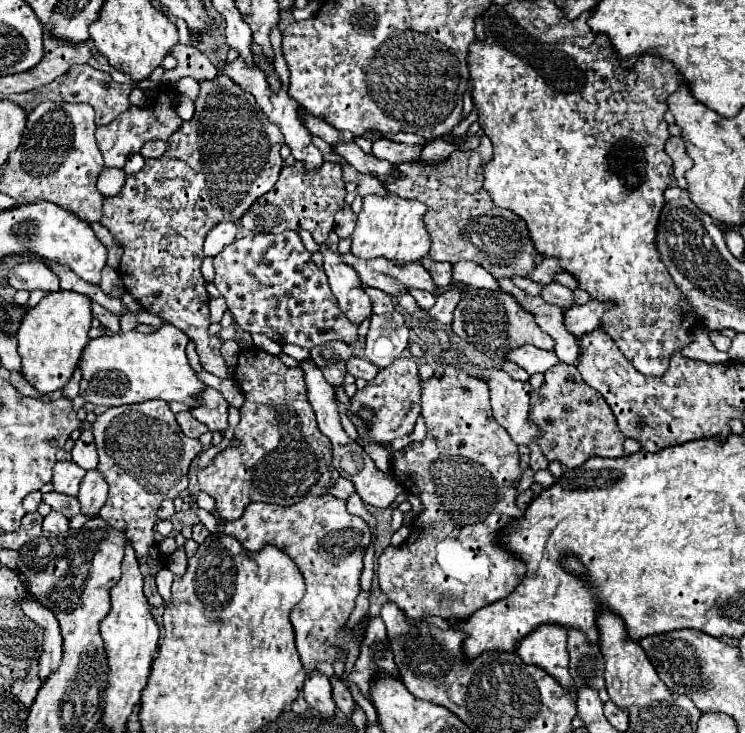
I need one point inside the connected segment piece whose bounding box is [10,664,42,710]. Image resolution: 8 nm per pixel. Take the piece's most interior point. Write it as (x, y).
(24, 690)

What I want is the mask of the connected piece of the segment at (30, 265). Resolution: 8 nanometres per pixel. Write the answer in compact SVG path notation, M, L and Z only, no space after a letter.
M38 260L16 264L16 268L8 272L8 284L16 290L58 292L58 276Z

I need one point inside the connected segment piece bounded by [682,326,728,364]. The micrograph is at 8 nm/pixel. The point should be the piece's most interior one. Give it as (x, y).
(702, 349)

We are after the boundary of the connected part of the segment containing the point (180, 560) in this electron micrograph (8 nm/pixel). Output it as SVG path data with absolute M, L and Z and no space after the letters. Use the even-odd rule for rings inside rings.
M176 550L172 556L170 556L170 560L168 560L168 568L174 572L174 574L184 574L186 572L186 564L188 564L188 558L186 558L186 554L184 554L184 550Z

